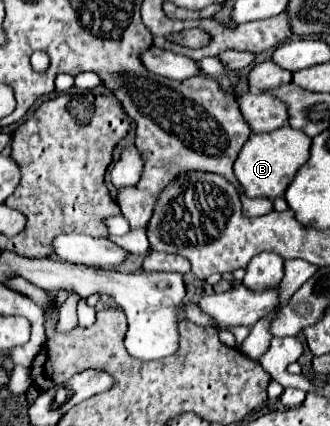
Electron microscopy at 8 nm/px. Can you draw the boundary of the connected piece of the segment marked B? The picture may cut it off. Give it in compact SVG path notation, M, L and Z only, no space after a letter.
M282 126L272 132L264 134L252 134L252 138L244 144L238 160L234 162L234 174L244 188L244 194L248 198L278 198L286 192L288 184L296 176L302 164L310 158L310 144L312 138L308 138L302 130L294 130L290 126Z

